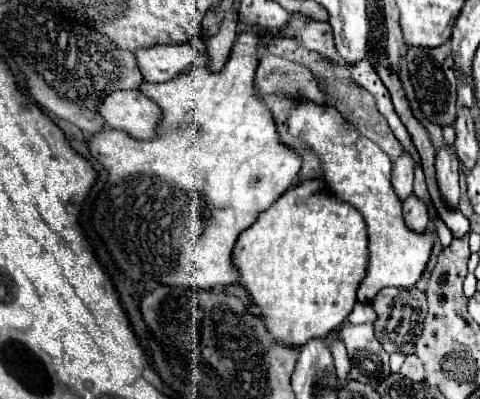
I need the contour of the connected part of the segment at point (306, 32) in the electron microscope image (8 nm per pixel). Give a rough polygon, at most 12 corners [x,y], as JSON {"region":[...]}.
{"region":[[310,17],[298,35],[300,45],[334,59],[334,49],[332,29]]}

